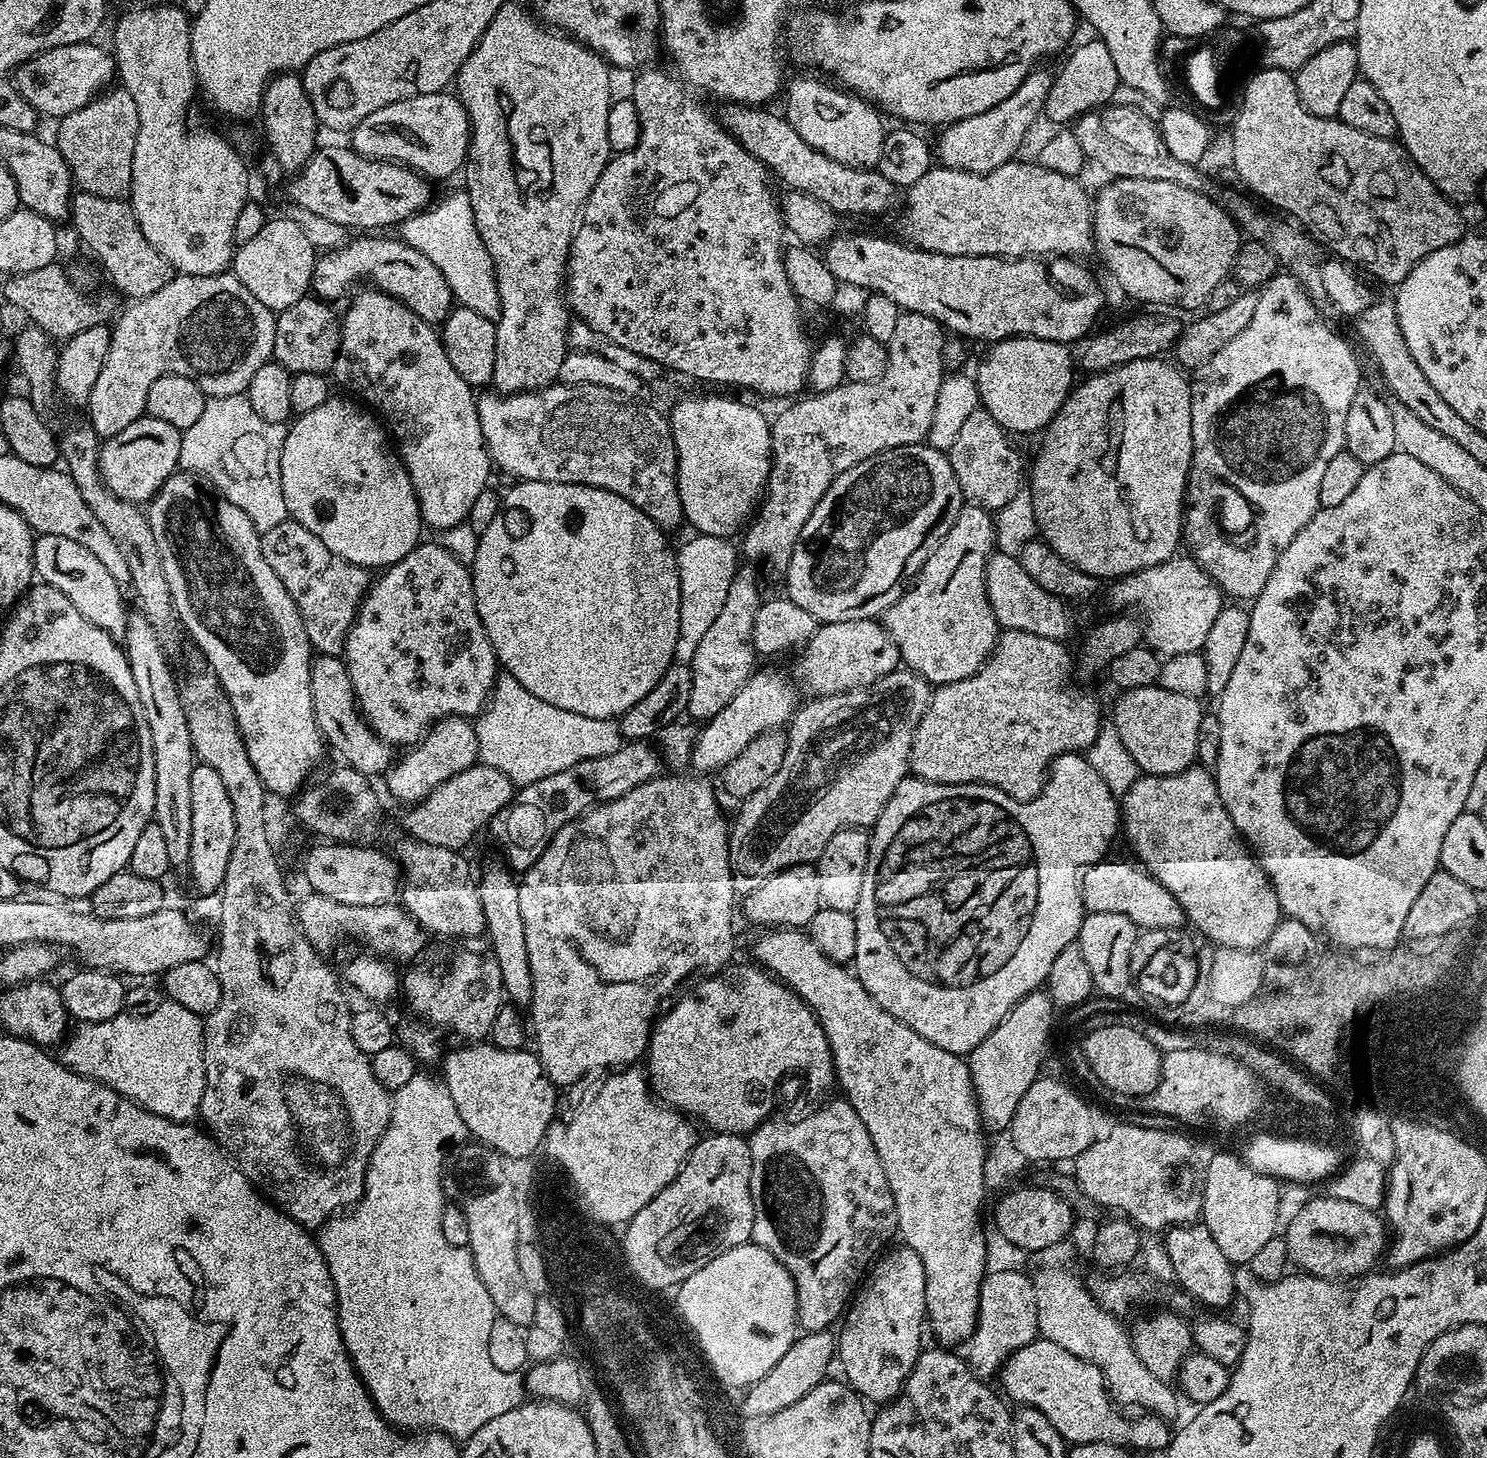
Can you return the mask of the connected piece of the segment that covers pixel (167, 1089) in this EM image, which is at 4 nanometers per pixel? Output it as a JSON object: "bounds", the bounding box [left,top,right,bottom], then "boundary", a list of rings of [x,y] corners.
{"bounds":[58,1002,204,1122],"boundary":[[[165,1002],[146,1018],[121,1014],[110,1022],[80,1024],[77,1029],[58,1052],[70,1070],[110,1086],[162,1118],[192,1122],[199,1117],[204,1093],[204,1020],[186,1006]]]}

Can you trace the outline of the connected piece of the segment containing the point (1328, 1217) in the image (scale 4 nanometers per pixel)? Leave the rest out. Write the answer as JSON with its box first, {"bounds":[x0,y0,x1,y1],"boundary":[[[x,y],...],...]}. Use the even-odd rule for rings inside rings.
{"bounds":[1288,1194,1390,1280],"boundary":[[[1327,1194],[1313,1195],[1288,1221],[1288,1259],[1301,1273],[1327,1280],[1351,1280],[1366,1276],[1377,1267],[1376,1259],[1385,1255],[1390,1244],[1390,1229],[1379,1211],[1358,1206],[1358,1202],[1346,1202],[1346,1198],[1334,1198]]]}

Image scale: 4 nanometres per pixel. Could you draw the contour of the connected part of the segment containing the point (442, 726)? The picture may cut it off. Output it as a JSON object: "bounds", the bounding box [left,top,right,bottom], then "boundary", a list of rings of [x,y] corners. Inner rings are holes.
{"bounds":[386,716,478,806],"boundary":[[[447,716],[437,720],[417,744],[411,745],[404,757],[397,759],[386,773],[388,792],[404,806],[425,800],[446,778],[454,778],[462,770],[477,763],[478,744],[473,721],[461,716]]]}

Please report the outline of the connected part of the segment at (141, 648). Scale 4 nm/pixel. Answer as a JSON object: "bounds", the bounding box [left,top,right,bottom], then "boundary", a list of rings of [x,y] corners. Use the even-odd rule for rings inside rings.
{"bounds":[122,614,198,868],"boundary":[[[139,614],[129,615],[128,630],[122,647],[128,658],[130,674],[134,674],[134,686],[138,686],[138,698],[142,702],[142,714],[150,730],[150,746],[154,750],[154,822],[162,830],[166,851],[170,854],[172,868],[185,867],[190,850],[190,774],[198,763],[192,748],[190,728],[186,722],[184,707],[180,702],[178,679],[168,665],[164,644],[155,626]]]}

